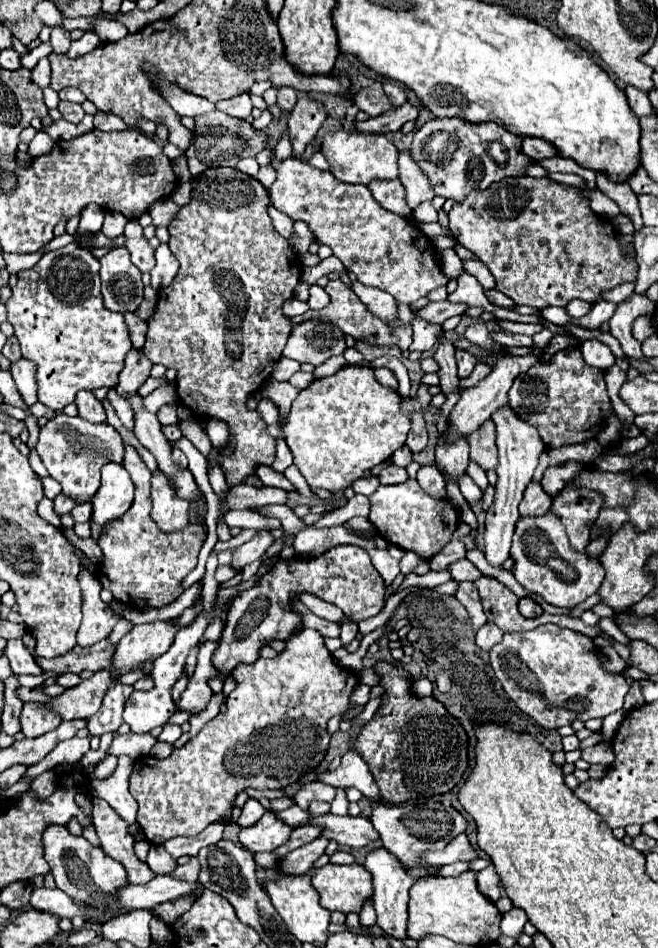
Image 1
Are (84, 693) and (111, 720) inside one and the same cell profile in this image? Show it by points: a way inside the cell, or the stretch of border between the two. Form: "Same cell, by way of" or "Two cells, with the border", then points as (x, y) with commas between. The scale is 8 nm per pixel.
Two cells, with the border (87, 720), (100, 710), (100, 707), (103, 703), (104, 695), (111, 689), (111, 686), (114, 684), (114, 681)

